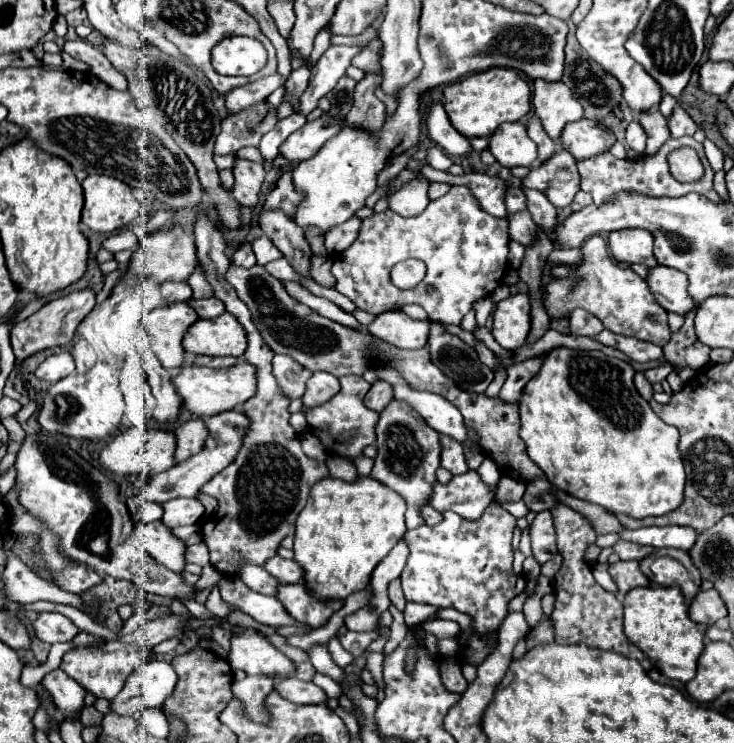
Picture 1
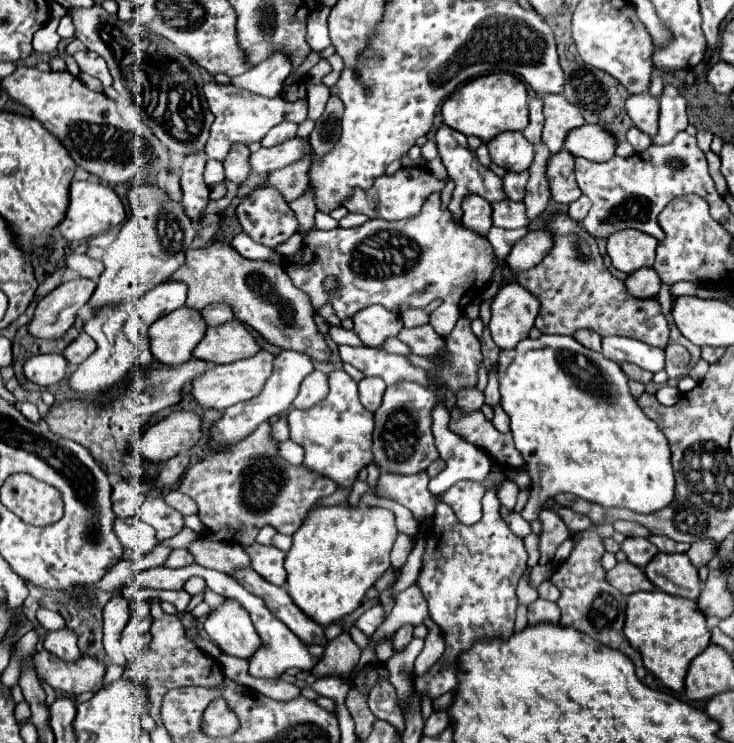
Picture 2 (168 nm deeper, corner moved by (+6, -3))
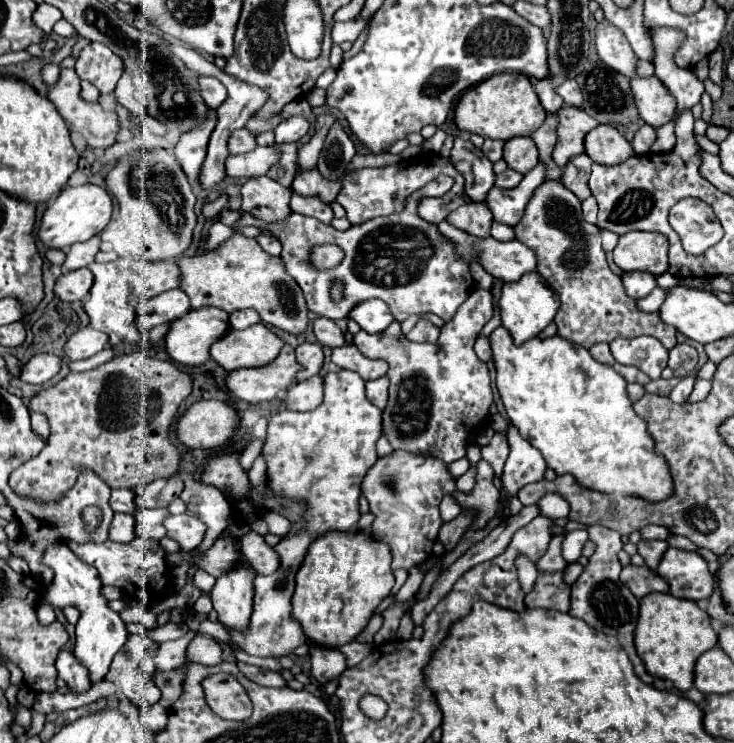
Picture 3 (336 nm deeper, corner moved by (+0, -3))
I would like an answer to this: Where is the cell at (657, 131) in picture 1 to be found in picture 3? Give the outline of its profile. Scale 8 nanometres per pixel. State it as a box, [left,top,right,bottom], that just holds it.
[630,76,676,128]

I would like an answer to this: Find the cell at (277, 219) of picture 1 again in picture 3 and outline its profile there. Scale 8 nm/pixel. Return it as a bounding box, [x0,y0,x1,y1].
[242,176,290,222]

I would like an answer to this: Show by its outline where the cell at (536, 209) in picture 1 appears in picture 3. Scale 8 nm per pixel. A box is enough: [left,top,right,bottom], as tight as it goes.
[496,168,524,188]

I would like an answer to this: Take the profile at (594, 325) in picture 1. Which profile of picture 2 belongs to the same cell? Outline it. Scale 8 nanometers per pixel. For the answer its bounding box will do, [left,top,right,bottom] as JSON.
[574,330,600,352]

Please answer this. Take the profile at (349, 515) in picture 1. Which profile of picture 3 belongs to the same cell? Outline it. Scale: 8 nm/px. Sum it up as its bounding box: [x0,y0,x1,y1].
[292,532,394,648]

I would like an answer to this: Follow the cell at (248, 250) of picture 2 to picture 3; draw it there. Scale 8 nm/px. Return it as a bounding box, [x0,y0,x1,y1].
[256,236,282,256]

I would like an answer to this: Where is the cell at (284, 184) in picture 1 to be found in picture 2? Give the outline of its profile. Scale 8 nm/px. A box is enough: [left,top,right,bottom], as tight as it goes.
[268,156,312,202]

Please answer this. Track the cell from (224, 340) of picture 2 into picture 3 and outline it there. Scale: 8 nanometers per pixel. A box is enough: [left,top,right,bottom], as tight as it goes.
[210,324,284,372]

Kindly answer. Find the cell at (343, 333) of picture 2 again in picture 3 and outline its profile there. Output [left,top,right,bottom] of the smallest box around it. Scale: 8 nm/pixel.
[354,288,494,464]

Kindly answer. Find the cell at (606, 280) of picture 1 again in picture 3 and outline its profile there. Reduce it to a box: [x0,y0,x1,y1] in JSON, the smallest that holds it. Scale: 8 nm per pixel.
[514,180,676,350]

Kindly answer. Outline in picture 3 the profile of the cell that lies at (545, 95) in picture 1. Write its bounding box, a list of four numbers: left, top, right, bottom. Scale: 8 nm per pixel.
[552,106,598,168]

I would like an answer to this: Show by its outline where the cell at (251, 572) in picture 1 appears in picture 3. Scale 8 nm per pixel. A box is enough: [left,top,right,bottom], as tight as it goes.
[164,514,206,552]

